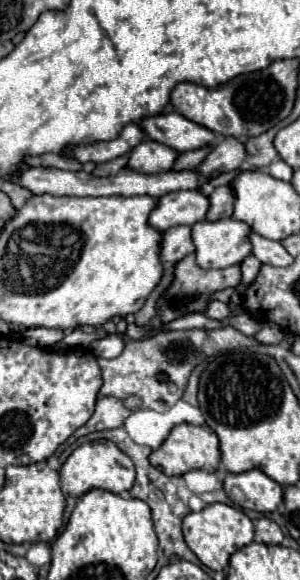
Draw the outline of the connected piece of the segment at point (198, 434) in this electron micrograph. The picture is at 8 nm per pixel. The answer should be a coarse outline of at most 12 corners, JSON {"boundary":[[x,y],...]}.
{"boundary":[[179,424],[149,456],[167,476],[215,472],[219,438]]}

